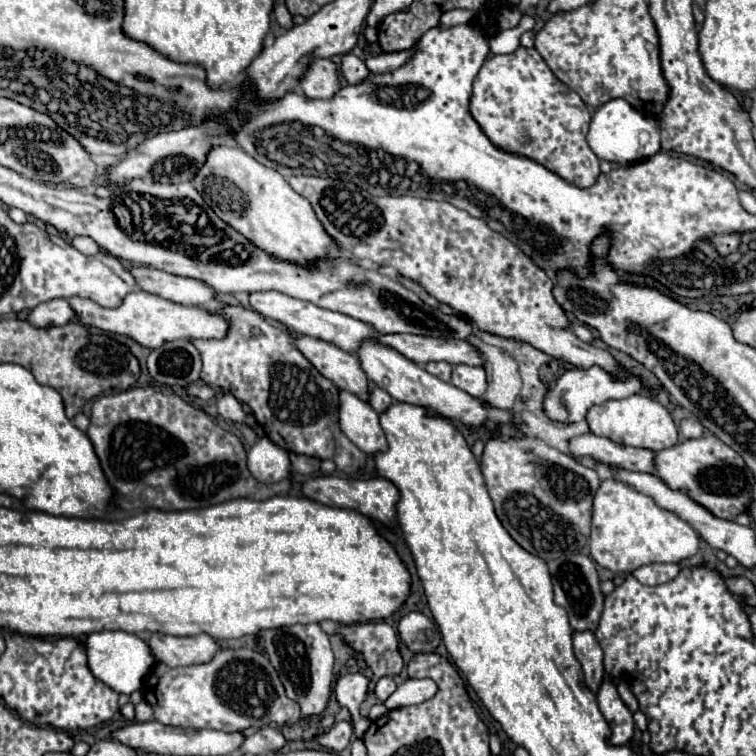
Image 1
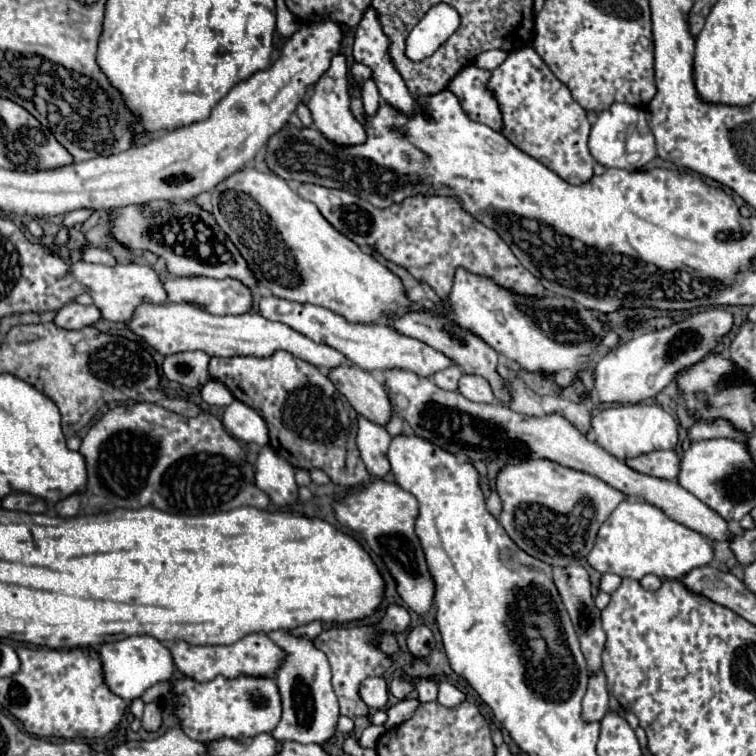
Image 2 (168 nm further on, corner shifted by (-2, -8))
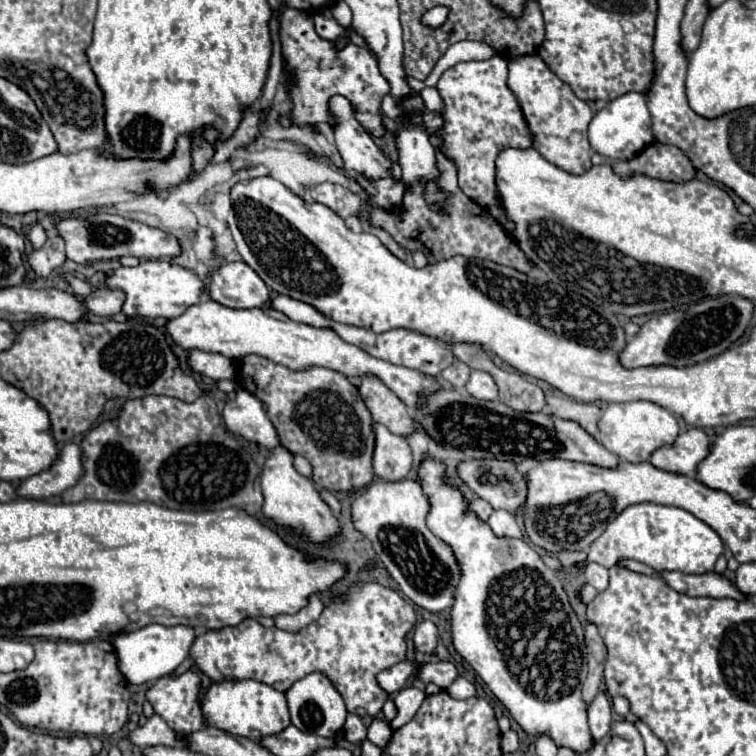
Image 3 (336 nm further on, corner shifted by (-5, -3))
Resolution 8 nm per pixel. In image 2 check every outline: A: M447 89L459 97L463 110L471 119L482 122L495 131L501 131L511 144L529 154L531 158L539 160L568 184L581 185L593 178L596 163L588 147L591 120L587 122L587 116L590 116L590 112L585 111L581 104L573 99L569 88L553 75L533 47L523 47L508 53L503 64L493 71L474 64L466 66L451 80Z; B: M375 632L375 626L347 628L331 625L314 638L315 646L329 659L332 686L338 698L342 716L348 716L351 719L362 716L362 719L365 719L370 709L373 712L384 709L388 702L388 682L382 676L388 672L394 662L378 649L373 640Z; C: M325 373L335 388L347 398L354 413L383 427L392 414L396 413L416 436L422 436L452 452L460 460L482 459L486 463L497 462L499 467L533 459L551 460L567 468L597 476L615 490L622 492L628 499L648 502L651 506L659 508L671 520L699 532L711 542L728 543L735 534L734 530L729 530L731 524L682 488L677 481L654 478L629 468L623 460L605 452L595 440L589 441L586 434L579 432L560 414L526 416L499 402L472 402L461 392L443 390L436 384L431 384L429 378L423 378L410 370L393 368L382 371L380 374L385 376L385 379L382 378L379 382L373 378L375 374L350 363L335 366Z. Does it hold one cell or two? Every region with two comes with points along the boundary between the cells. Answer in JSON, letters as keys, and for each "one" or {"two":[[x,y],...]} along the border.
{"A":{"two":[[491,71],[486,87],[491,92],[500,111],[501,130]]},"B":{"two":[[381,677],[368,676],[358,685],[357,692],[359,698],[370,708]]},"C":{"two":[[382,381],[388,397],[394,412]]}}

